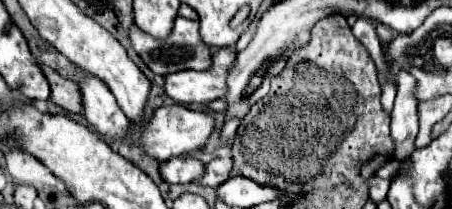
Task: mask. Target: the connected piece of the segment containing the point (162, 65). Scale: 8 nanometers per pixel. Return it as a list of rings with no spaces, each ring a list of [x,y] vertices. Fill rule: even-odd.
[[[177,17],[175,25],[173,25],[173,31],[165,39],[155,39],[153,35],[147,35],[135,23],[129,27],[129,35],[131,35],[131,45],[133,45],[135,53],[143,59],[143,63],[155,75],[175,73],[175,71],[183,71],[183,69],[203,71],[203,69],[207,69],[211,65],[211,53],[209,53],[209,47],[199,37],[199,23],[197,21]]]

